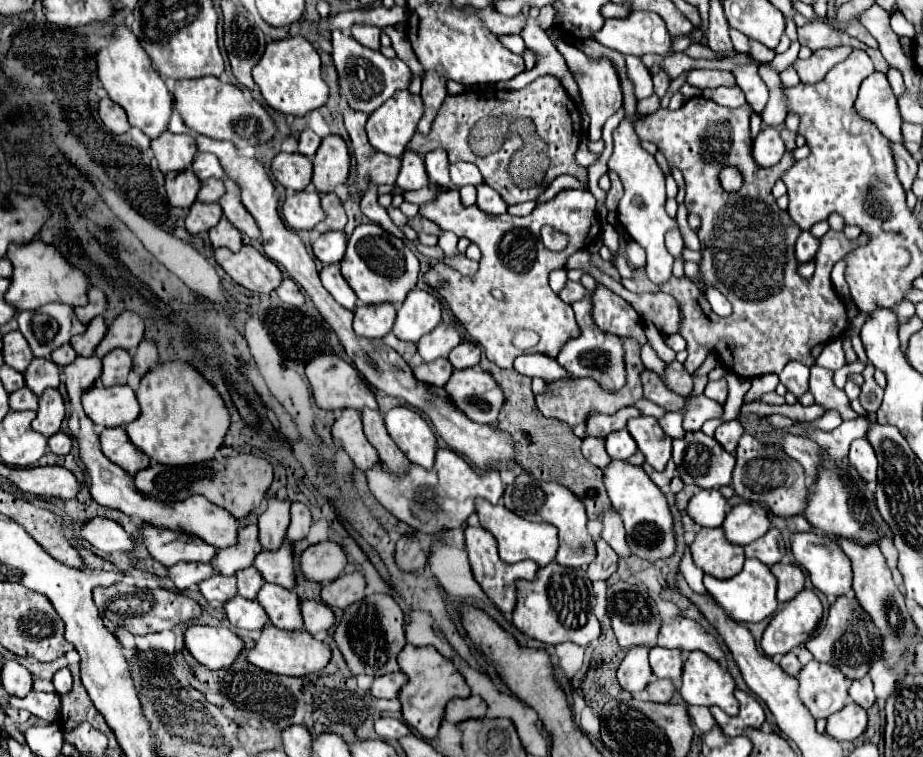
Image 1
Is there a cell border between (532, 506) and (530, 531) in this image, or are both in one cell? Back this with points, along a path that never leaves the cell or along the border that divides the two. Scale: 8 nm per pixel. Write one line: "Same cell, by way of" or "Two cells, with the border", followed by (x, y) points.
Two cells, with the border (501, 503), (510, 512), (514, 512), (514, 514), (521, 516), (524, 520), (550, 523), (558, 528), (560, 546), (555, 561)

